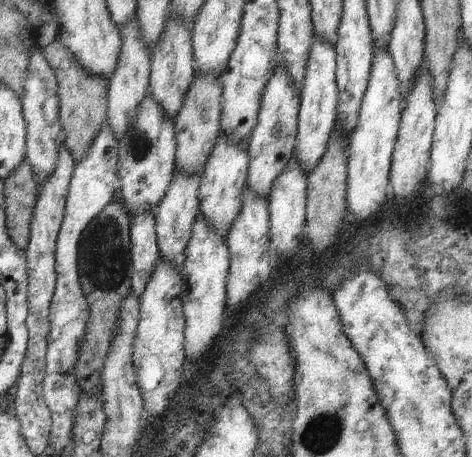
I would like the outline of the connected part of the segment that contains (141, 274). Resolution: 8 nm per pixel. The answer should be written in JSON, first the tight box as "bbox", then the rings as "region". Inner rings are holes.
{"bbox":[132,208,162,300],"region":[[[146,208],[146,212],[132,216],[132,260],[135,272],[132,279],[133,292],[141,300],[141,296],[146,292],[147,284],[151,282],[151,278],[155,274],[156,266],[162,260],[159,237],[157,236],[156,216],[150,208]]]}

